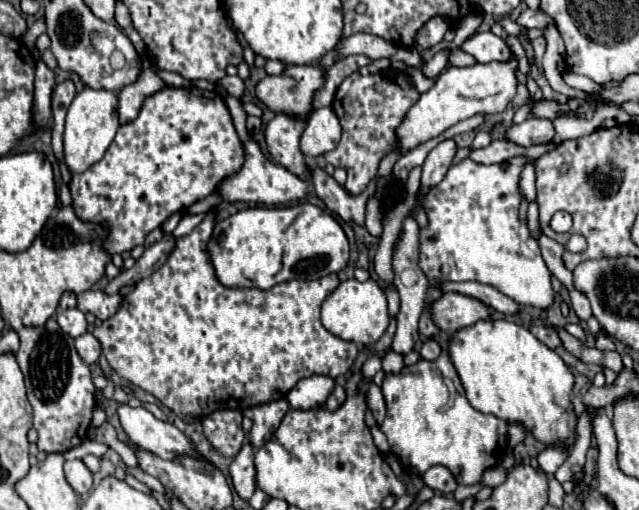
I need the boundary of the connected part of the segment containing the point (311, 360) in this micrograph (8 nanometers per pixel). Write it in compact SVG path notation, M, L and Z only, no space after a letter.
M207 211L205 219L189 235L177 237L167 261L149 277L141 279L133 291L123 297L119 311L93 331L111 367L135 387L155 395L185 423L201 421L217 409L243 411L283 399L299 379L315 373L339 377L349 371L357 357L357 345L329 333L319 319L321 303L339 285L335 273L317 281L291 279L267 291L223 287L215 277L207 253L215 217L215 211Z

